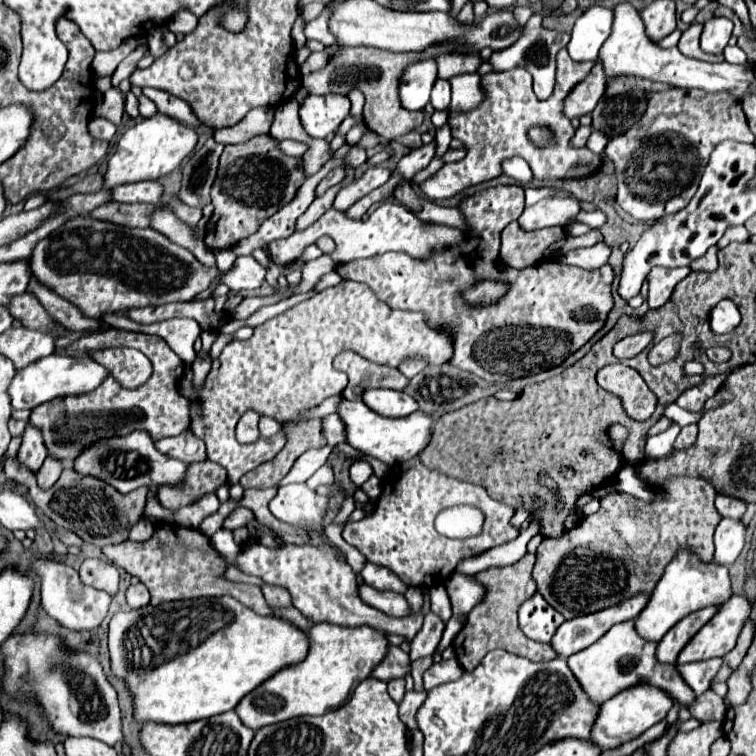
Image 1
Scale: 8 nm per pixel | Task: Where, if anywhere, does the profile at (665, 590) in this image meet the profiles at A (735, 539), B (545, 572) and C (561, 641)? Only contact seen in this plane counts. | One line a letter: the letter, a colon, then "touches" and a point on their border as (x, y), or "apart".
A: touches (720, 564)
B: touches (672, 558)
C: touches (644, 607)

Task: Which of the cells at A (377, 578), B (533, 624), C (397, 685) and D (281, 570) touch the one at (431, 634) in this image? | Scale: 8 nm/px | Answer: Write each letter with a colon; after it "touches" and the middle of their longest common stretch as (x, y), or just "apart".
A: apart
B: apart
C: apart
D: touches (419, 628)

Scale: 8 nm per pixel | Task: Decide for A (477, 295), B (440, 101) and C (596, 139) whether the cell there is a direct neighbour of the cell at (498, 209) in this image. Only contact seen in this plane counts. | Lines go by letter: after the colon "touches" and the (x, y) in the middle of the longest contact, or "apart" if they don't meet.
A: touches (482, 281)
B: apart
C: apart

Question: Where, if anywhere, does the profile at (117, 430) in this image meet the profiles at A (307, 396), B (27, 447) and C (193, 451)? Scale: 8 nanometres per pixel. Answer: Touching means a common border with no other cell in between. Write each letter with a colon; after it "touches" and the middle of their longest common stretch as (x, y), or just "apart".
A: touches (188, 410)
B: touches (41, 435)
C: touches (170, 437)

